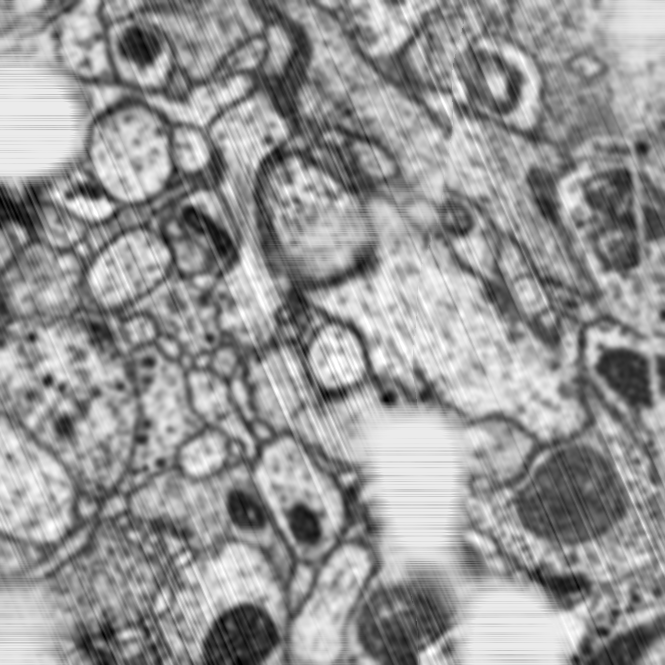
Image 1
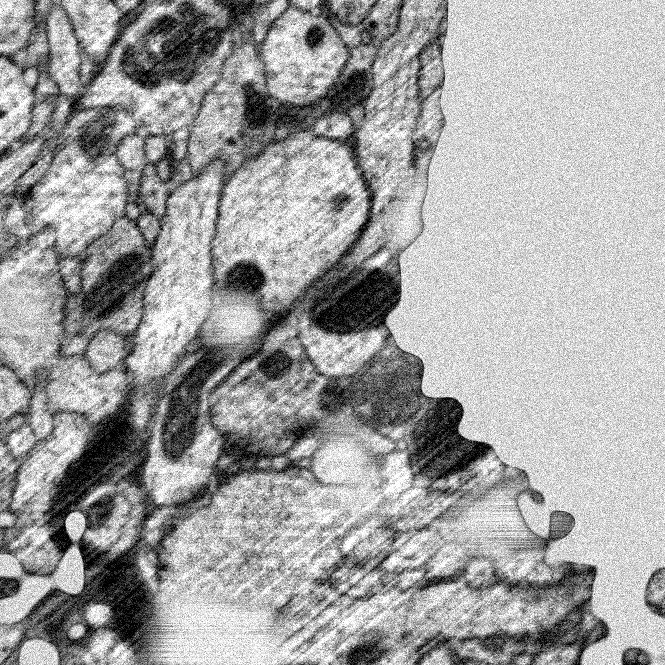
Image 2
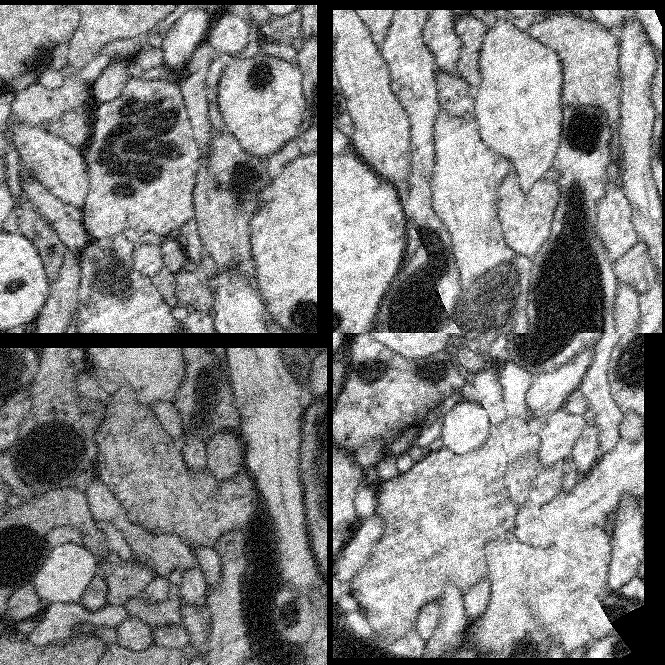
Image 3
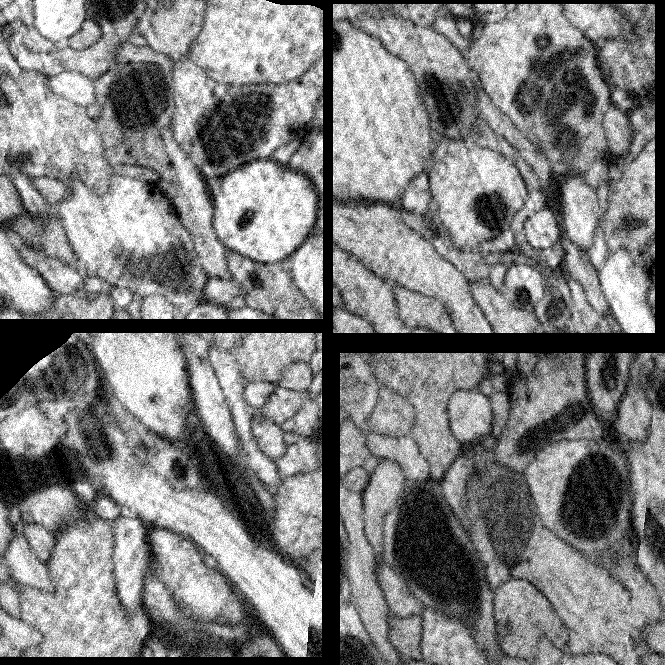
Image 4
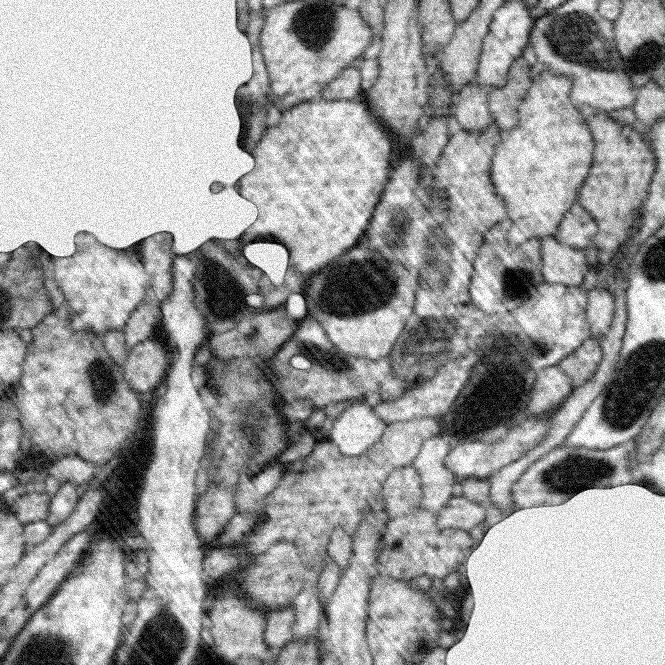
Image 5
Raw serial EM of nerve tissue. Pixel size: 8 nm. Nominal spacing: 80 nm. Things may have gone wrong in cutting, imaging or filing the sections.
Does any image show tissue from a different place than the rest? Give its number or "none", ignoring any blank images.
1

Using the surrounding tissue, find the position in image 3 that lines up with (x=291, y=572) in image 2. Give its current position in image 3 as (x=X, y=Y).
(x=476, y=552)

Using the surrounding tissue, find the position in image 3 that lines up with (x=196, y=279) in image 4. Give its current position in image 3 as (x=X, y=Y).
(x=94, y=260)

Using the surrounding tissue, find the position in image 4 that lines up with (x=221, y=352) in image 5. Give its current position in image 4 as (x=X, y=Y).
(x=262, y=647)

